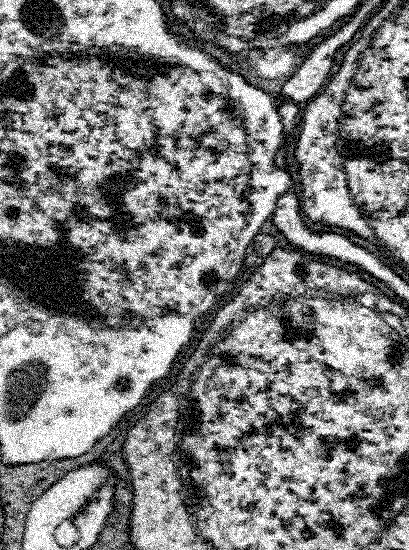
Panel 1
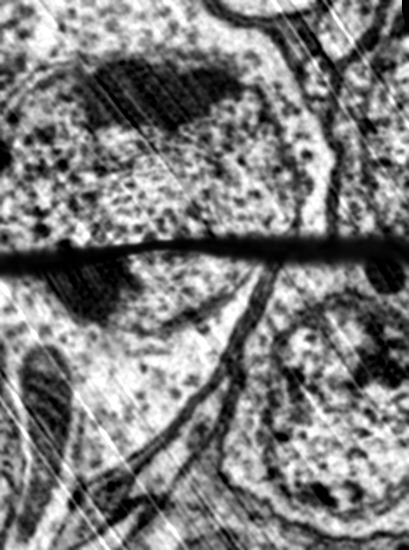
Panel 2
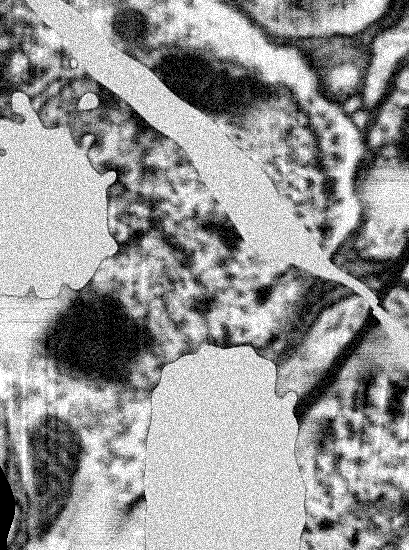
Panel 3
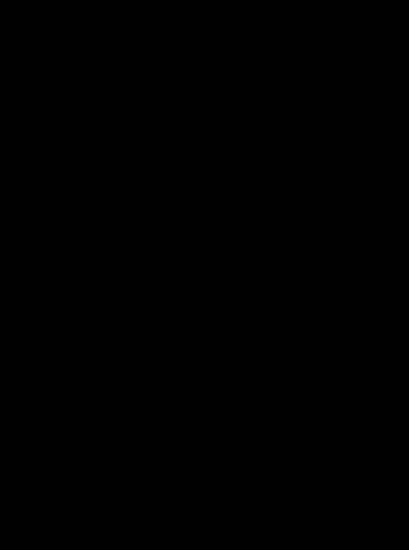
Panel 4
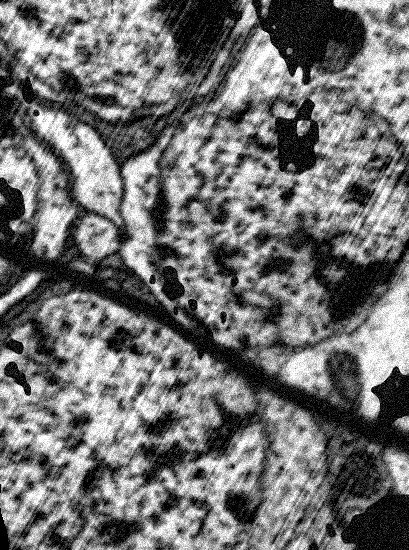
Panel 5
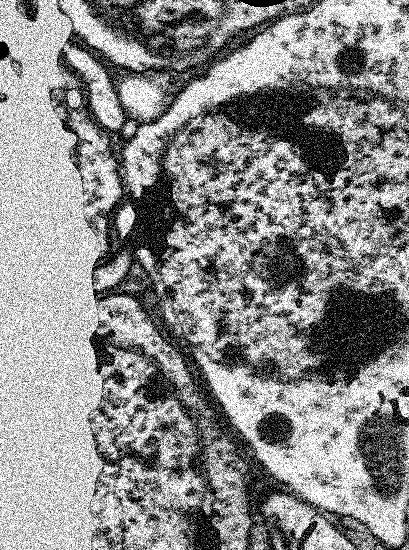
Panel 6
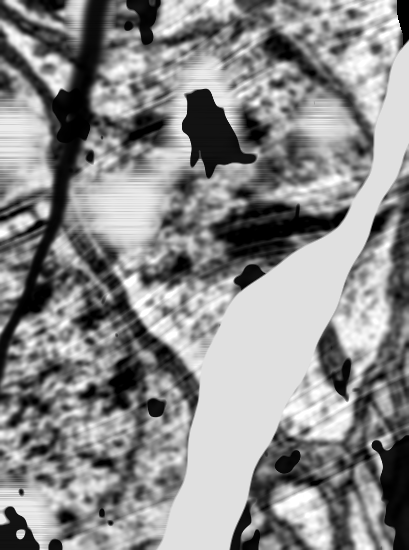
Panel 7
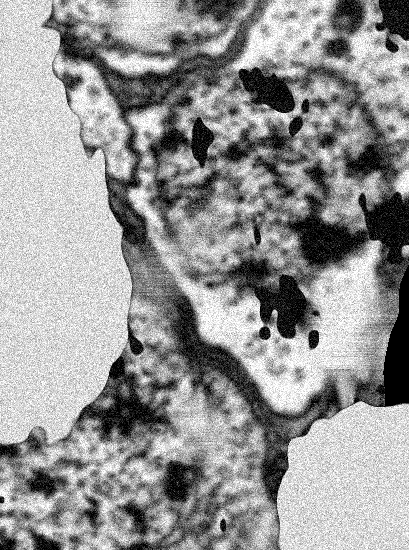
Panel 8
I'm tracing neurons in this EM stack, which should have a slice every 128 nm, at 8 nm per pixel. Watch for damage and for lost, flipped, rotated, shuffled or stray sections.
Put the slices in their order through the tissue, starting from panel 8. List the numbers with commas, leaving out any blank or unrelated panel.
8, 5, 7, 1, 6, 3, 2

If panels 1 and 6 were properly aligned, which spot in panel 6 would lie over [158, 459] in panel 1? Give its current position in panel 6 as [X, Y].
[239, 502]

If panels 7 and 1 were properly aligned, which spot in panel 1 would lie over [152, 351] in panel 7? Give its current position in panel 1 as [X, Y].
[150, 388]

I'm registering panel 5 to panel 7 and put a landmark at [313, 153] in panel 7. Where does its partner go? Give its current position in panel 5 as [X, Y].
[374, 205]

